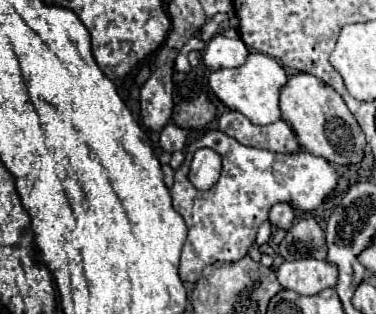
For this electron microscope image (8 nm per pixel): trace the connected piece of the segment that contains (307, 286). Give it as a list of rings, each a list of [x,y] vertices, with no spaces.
[[[302,258],[282,262],[276,270],[276,276],[282,288],[312,296],[326,288],[334,288],[338,280],[338,270],[334,270],[334,266],[330,266],[326,260]]]

